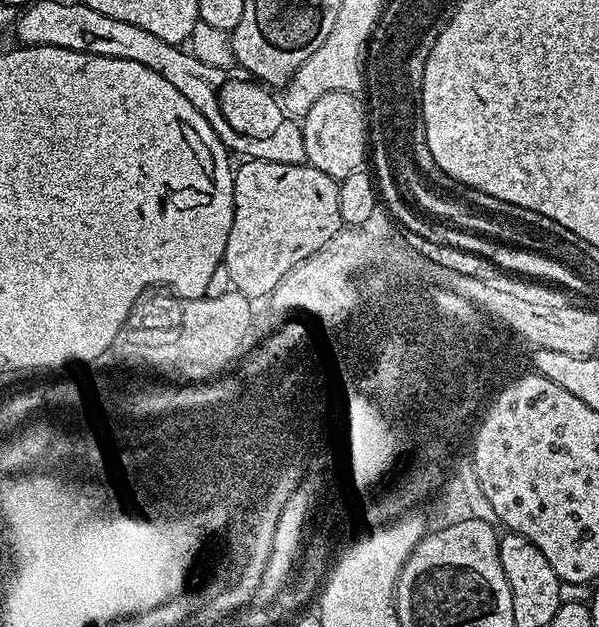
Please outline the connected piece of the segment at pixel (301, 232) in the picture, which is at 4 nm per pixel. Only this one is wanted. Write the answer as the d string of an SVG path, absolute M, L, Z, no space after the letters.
M251 158L234 167L233 228L229 228L229 240L225 244L223 263L229 268L232 287L250 300L263 300L281 284L281 280L297 264L301 264L313 252L317 252L344 225L339 203L339 182L325 176L317 168L301 163L275 163L260 158Z

